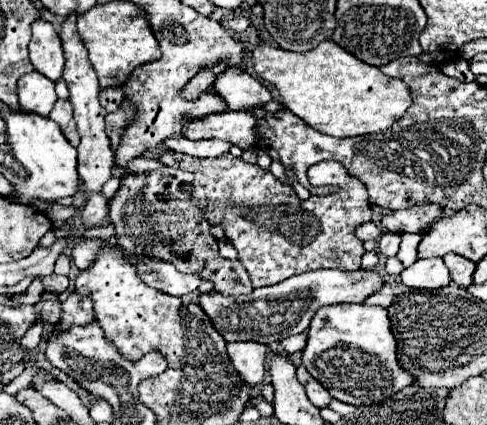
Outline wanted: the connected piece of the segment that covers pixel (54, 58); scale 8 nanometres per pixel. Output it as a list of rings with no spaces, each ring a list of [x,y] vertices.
[[[42,17],[32,23],[32,41],[30,41],[30,61],[36,71],[46,75],[52,81],[62,77],[64,69],[64,53],[62,43],[52,27],[52,23]]]

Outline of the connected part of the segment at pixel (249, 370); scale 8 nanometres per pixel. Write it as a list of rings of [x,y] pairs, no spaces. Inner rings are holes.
[[[248,341],[248,343],[228,343],[228,355],[234,369],[240,373],[250,389],[260,387],[266,375],[266,345]]]

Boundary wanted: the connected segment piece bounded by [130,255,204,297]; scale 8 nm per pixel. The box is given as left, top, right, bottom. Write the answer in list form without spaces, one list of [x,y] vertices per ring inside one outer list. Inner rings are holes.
[[[130,255],[132,261],[138,265],[138,275],[146,285],[152,285],[158,291],[164,291],[168,295],[186,295],[196,291],[204,279],[196,275],[182,275],[176,271],[174,265],[160,261],[160,259],[150,259],[150,257],[134,257]]]

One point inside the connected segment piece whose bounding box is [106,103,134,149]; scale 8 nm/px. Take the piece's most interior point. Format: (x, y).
(115, 122)

